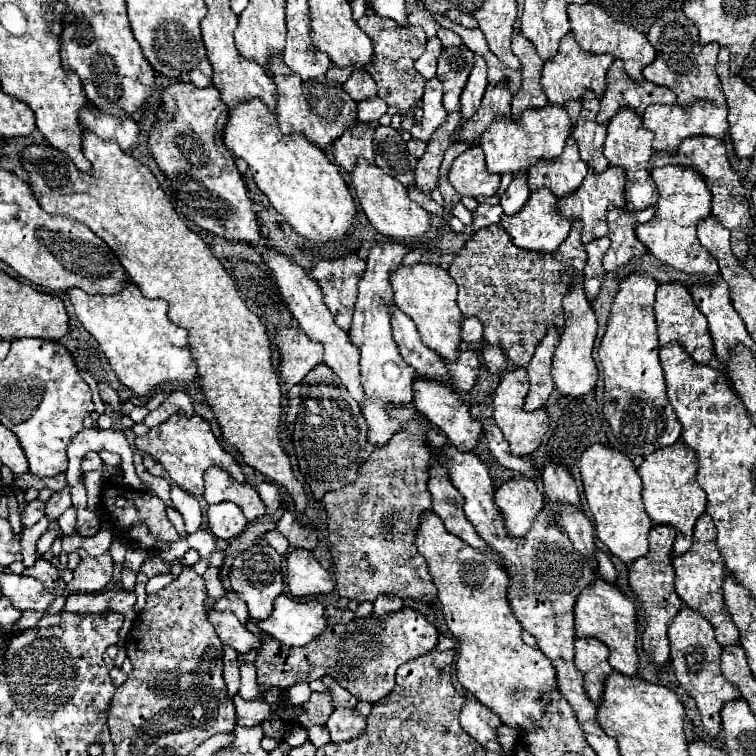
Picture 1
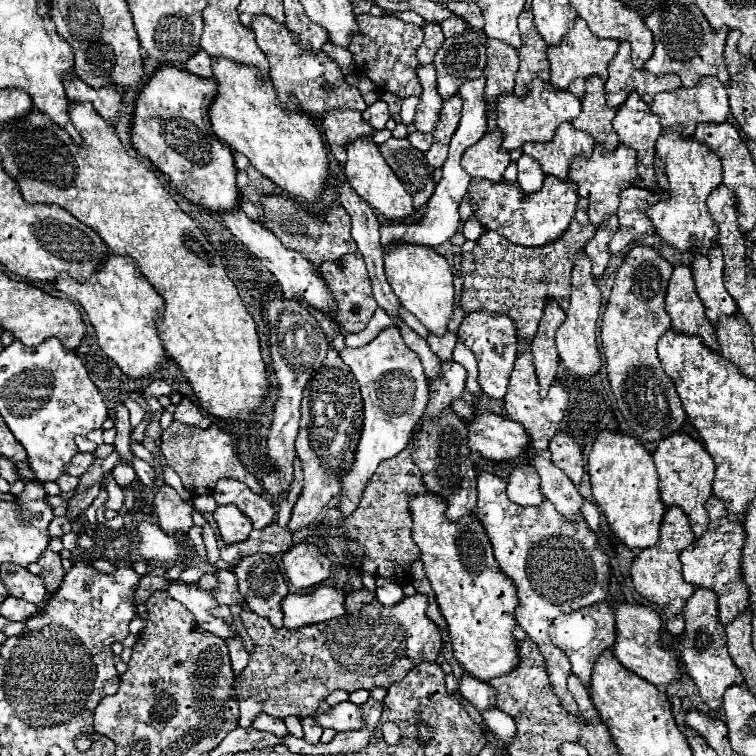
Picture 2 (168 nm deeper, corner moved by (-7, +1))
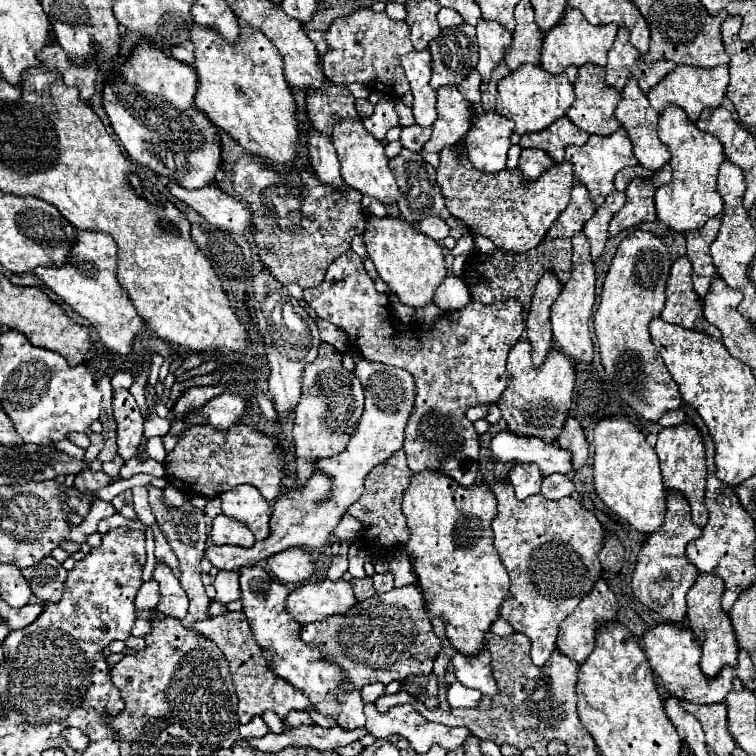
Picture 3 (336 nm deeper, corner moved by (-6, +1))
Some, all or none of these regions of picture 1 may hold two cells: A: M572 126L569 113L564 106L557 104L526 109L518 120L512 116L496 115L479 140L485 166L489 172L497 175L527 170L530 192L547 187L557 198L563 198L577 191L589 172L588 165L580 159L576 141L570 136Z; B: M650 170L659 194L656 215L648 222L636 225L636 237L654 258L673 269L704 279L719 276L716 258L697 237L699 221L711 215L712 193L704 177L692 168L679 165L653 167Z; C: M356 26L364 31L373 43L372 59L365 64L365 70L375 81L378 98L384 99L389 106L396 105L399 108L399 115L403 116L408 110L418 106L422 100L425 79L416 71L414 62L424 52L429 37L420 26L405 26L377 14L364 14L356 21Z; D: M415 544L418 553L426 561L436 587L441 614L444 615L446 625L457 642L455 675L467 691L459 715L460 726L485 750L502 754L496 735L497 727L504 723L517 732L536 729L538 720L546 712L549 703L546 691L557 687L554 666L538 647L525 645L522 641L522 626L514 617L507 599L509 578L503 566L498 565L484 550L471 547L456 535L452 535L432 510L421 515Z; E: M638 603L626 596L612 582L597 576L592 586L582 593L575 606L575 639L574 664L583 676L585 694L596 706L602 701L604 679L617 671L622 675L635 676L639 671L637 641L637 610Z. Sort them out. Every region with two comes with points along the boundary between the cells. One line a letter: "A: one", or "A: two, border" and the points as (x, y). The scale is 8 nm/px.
A: two, border (569, 135), (565, 139), (561, 152), (556, 157), (541, 159), (527, 170)
B: one
C: one
D: two, border (467, 694), (470, 693), (475, 696), (493, 710), (502, 722)
E: two, border (576, 636), (593, 636), (599, 639), (607, 647), (609, 651), (609, 664), (615, 669)

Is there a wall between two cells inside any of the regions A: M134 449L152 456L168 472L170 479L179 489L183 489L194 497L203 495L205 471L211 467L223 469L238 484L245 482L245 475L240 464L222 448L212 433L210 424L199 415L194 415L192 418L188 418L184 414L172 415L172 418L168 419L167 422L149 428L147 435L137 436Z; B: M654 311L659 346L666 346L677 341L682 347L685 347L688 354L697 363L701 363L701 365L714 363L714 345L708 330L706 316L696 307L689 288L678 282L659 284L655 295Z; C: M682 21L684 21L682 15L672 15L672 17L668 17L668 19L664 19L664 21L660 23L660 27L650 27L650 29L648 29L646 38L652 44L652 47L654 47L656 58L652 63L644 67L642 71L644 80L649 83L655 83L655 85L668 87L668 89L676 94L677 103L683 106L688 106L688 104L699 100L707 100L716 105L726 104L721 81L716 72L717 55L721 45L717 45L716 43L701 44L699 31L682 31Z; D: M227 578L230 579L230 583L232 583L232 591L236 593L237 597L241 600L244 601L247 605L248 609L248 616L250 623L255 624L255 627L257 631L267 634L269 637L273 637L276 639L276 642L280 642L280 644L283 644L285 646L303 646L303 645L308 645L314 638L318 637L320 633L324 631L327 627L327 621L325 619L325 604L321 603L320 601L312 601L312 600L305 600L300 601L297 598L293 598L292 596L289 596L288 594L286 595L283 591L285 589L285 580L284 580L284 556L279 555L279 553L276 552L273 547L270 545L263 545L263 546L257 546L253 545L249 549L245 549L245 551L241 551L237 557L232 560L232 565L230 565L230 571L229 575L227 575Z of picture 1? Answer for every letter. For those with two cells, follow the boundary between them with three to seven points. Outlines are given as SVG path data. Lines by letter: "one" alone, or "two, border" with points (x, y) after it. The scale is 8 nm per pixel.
A: one
B: one
C: one
D: two, border (282, 591), (272, 602), (272, 611), (269, 616), (254, 623)

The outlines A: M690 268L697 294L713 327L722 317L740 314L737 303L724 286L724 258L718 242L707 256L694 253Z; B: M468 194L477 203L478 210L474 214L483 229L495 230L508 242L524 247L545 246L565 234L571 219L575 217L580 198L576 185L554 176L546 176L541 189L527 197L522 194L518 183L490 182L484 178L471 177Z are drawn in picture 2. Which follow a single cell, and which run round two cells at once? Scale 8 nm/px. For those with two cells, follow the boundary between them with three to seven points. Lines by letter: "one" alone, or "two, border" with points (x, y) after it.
A: one
B: one

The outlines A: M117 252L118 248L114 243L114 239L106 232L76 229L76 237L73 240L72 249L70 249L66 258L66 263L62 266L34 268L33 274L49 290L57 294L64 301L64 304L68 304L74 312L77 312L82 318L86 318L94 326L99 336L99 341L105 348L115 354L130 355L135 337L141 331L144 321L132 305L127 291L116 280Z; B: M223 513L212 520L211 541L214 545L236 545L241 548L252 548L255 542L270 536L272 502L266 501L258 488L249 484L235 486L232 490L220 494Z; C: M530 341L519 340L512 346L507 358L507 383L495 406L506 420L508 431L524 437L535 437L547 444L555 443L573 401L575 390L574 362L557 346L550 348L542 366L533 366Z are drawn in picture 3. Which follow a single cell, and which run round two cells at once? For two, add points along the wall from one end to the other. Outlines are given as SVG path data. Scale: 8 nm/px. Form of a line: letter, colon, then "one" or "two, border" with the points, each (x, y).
A: one
B: two, border (222, 513), (241, 521), (257, 540)
C: one

